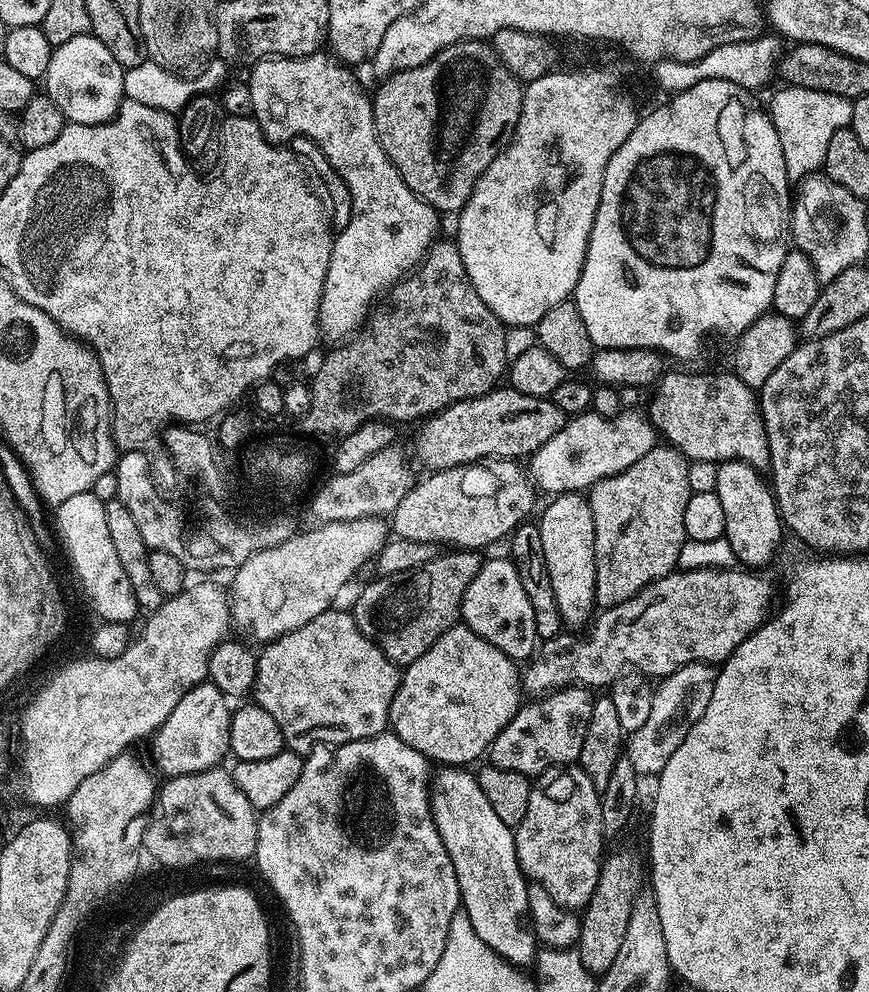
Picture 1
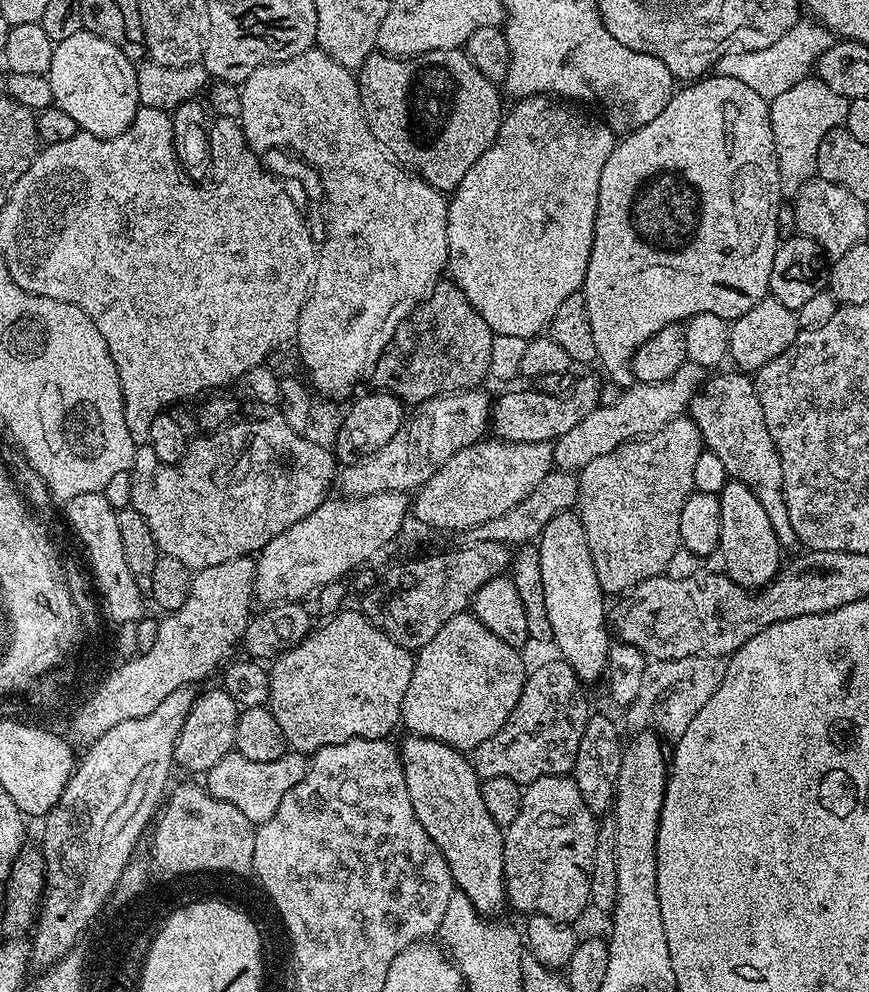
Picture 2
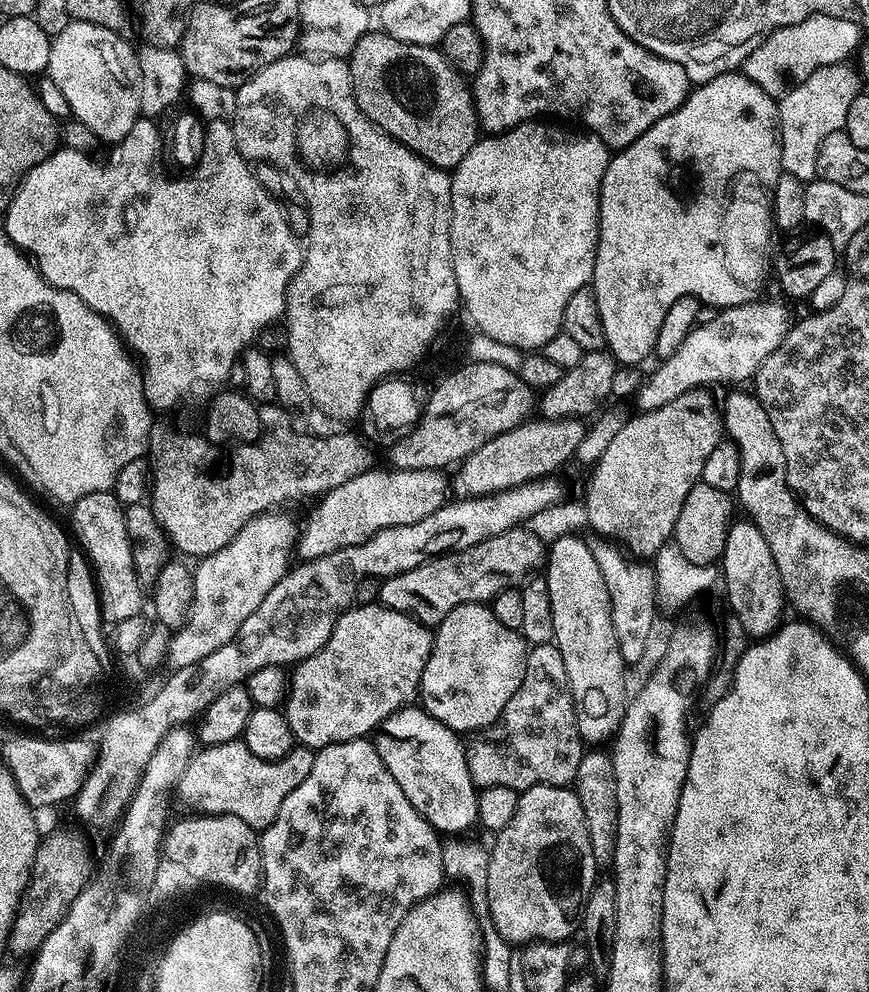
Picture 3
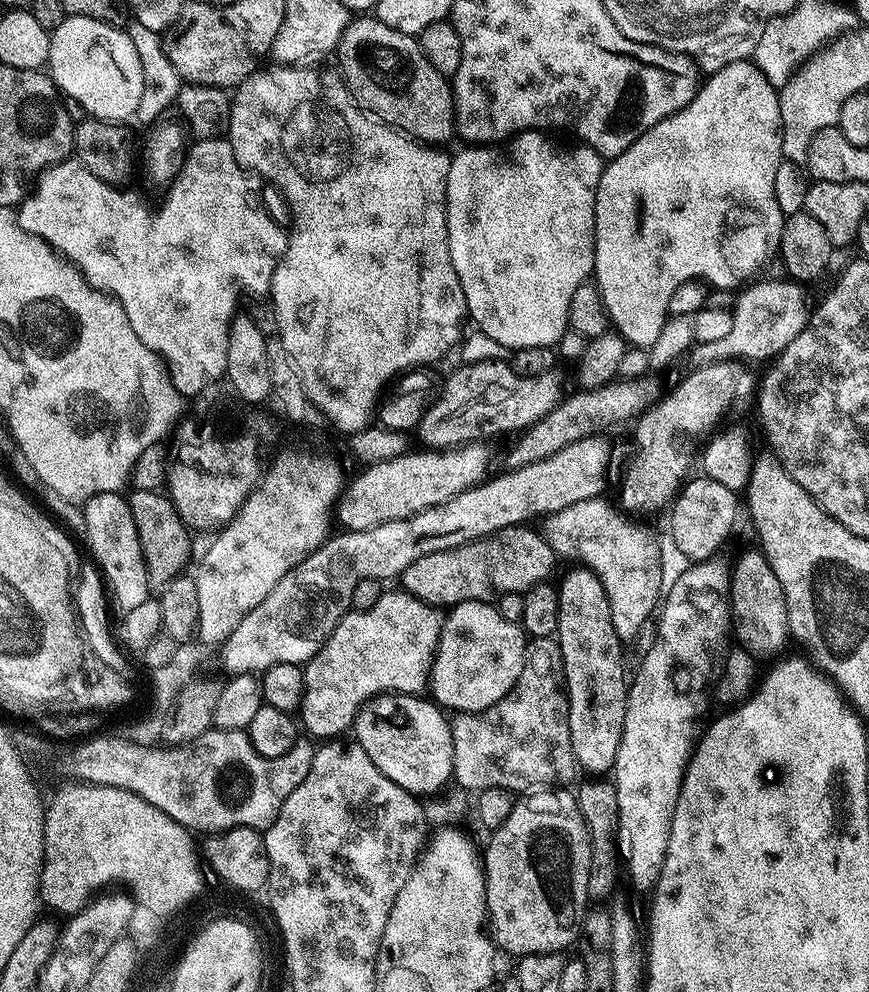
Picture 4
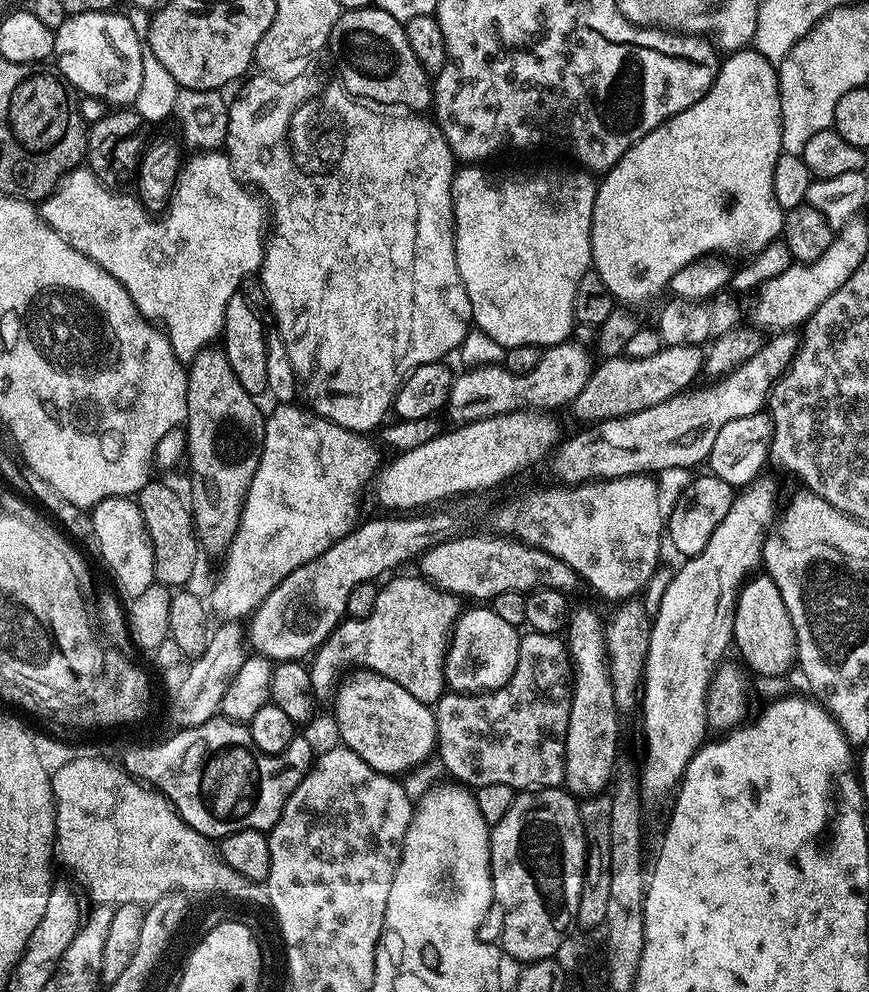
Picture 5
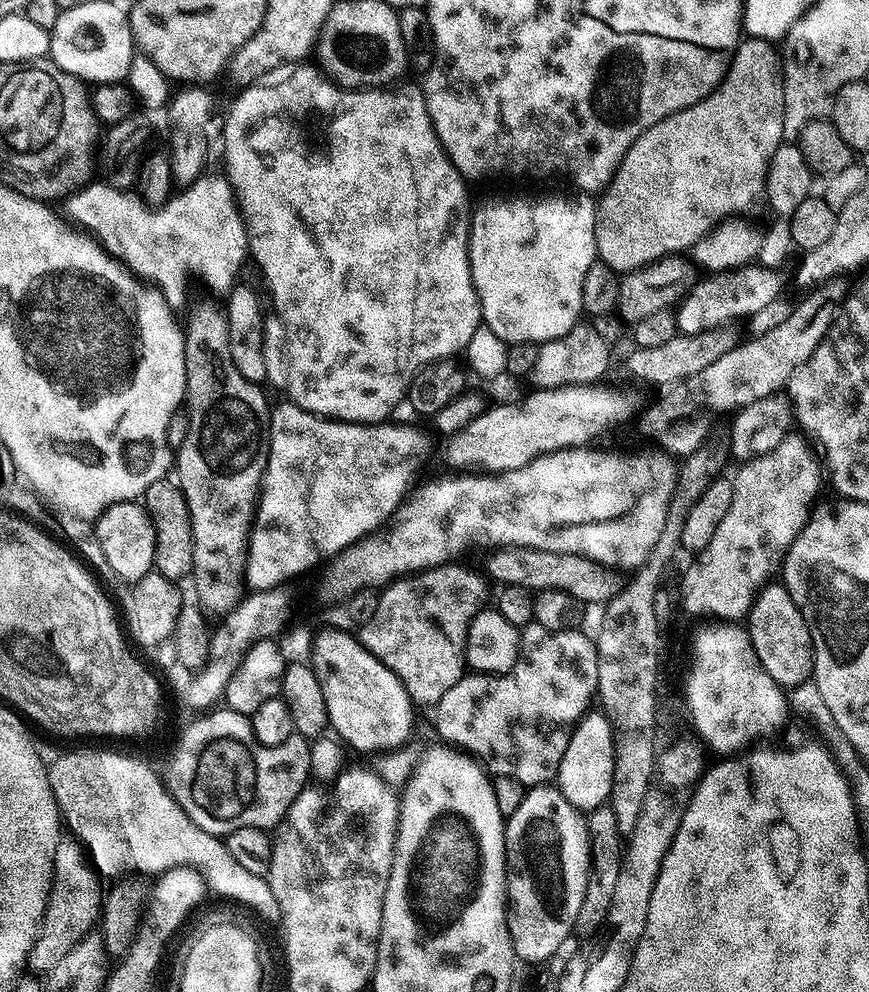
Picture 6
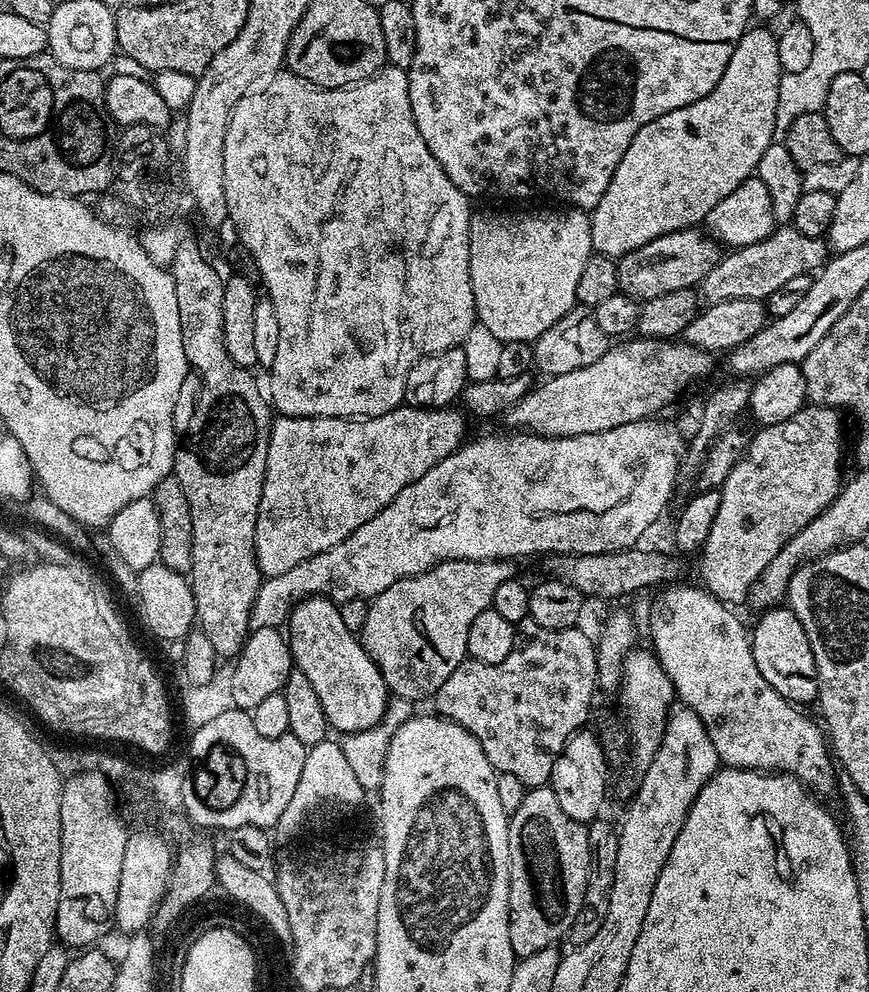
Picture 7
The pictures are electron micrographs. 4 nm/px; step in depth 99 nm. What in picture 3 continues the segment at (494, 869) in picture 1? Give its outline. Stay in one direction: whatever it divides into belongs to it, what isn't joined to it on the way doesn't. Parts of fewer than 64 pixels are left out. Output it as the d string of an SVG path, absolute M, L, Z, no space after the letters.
M405 706L390 714L374 733L374 743L388 773L410 798L410 806L430 822L437 833L464 834L476 819L476 793L470 778L466 744L457 733L420 706Z

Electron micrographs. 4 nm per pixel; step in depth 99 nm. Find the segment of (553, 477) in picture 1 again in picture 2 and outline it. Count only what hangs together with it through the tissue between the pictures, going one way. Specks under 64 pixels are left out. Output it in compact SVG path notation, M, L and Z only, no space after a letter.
M678 371L661 384L637 383L634 388L625 387L619 403L609 408L595 408L590 414L586 414L586 418L582 418L582 422L578 422L578 426L574 426L574 430L555 441L555 463L561 469L579 470L585 464L594 462L594 458L614 450L618 445L654 432L662 422L681 415L689 407L690 397L698 388L698 384L684 375L683 371Z

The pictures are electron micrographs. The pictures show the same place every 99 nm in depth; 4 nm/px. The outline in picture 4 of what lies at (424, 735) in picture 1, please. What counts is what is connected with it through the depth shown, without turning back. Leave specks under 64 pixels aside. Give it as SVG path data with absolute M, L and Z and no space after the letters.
M467 600L451 605L444 616L436 657L432 663L431 699L452 714L485 712L518 682L524 655L528 653L528 641L523 627L510 622L510 618L502 618L495 603Z

